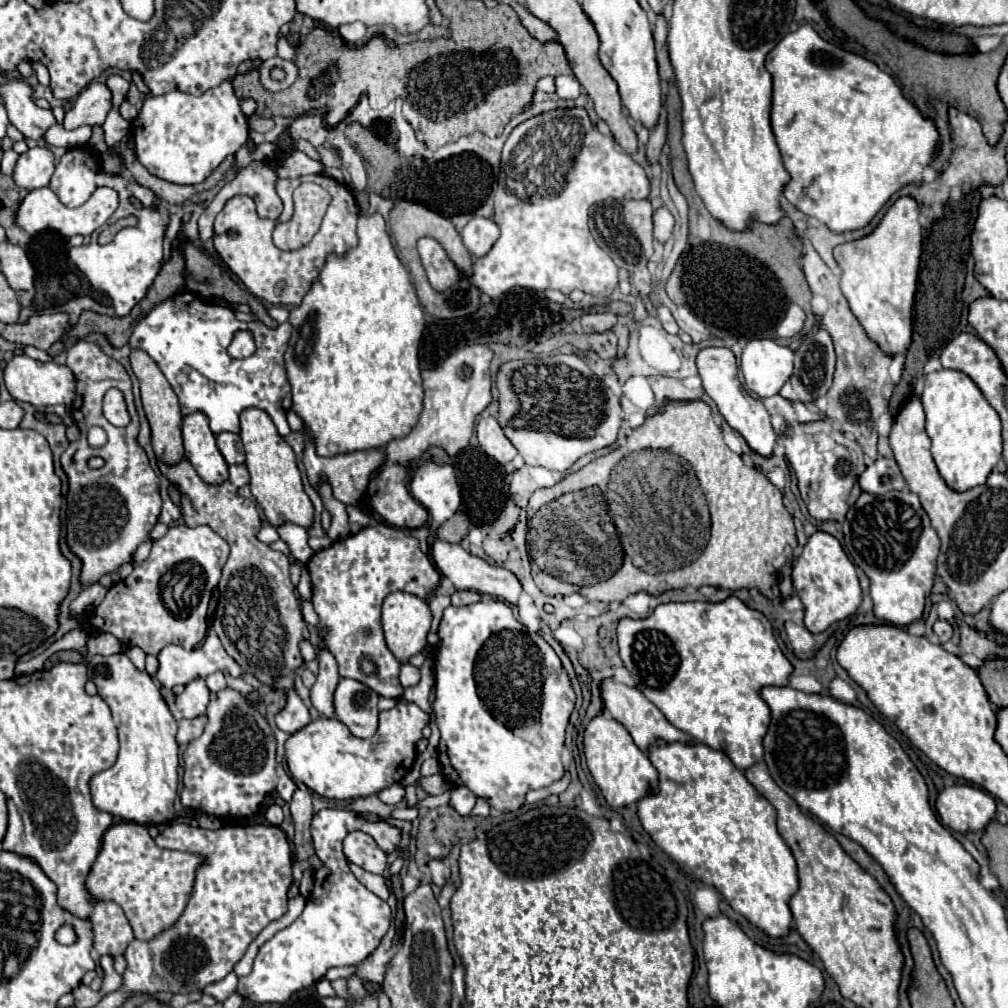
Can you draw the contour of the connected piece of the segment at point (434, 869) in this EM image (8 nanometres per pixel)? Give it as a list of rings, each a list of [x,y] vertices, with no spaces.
[[[434,859],[434,861],[428,863],[428,867],[430,867],[432,883],[438,885],[438,887],[444,887],[446,881],[450,879],[450,869],[448,869],[448,865],[446,865],[444,861],[440,861],[440,859]]]

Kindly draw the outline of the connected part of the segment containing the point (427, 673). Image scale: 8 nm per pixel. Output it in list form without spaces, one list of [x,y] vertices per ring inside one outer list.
[[[428,657],[420,669],[422,679],[416,687],[410,687],[402,693],[404,701],[412,701],[416,705],[420,705],[424,711],[432,713],[432,705],[430,705],[430,693],[432,693],[432,685],[434,685],[434,661]]]

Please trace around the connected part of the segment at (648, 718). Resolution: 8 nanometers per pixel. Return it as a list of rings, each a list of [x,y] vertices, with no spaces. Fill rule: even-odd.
[[[604,679],[600,683],[600,695],[602,695],[602,707],[604,707],[604,711],[610,713],[618,723],[622,723],[626,727],[626,731],[632,735],[632,739],[638,745],[638,749],[642,749],[644,753],[648,753],[648,747],[656,739],[664,739],[668,743],[674,743],[674,741],[690,741],[690,735],[686,735],[684,731],[676,729],[664,717],[664,713],[654,703],[650,703],[636,687],[628,687],[624,683],[614,683],[612,679]]]

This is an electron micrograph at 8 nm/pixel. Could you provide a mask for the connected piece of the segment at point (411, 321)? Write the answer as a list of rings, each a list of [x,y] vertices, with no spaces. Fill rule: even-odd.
[[[380,213],[360,215],[358,241],[358,247],[348,251],[346,257],[328,257],[318,281],[310,287],[304,301],[290,311],[288,319],[294,329],[284,361],[292,385],[292,411],[314,437],[320,457],[332,457],[344,451],[366,451],[366,447],[384,447],[408,435],[422,413],[424,389],[418,359],[424,331],[422,305],[410,281],[410,273],[392,247]]]

